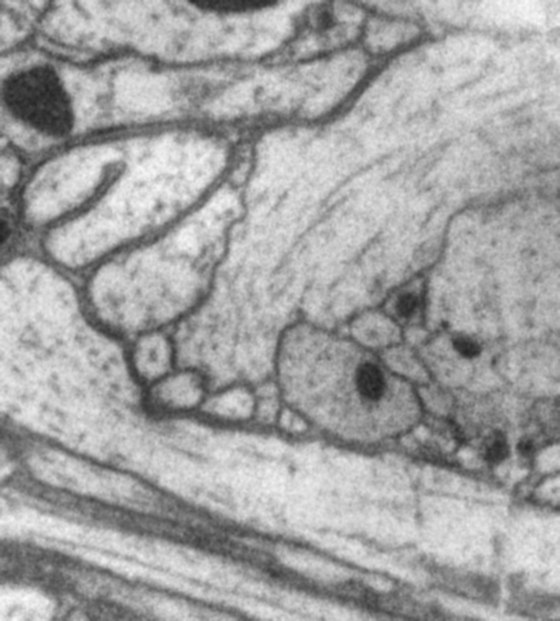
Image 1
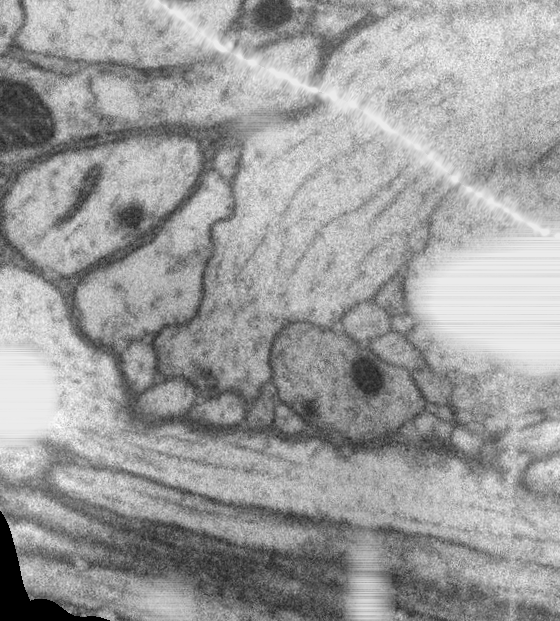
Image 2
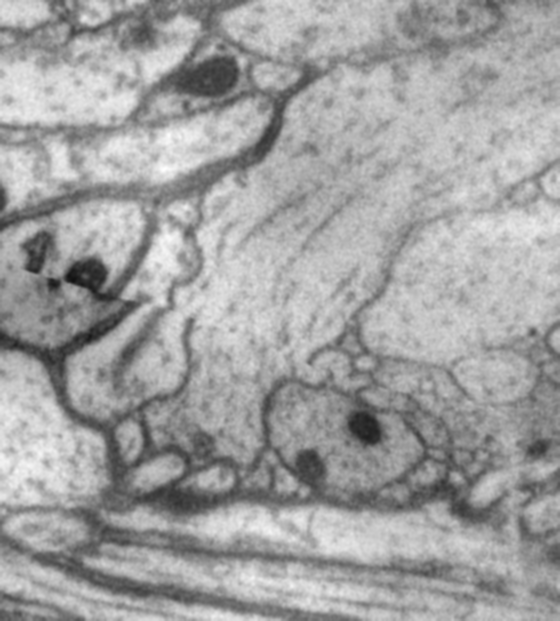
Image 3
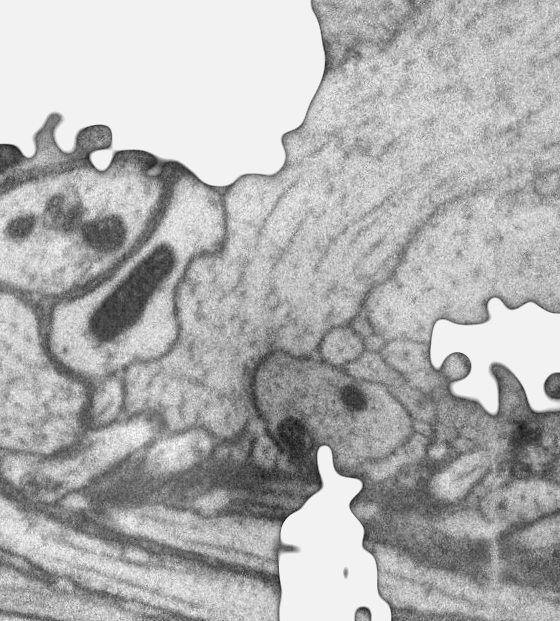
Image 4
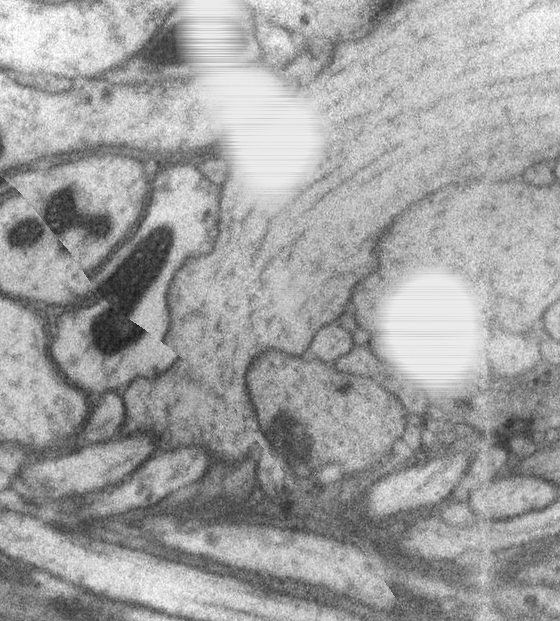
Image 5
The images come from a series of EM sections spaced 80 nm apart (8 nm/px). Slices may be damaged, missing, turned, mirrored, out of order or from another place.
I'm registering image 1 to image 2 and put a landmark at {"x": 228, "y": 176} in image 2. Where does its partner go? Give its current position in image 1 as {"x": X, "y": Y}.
{"x": 244, "y": 179}

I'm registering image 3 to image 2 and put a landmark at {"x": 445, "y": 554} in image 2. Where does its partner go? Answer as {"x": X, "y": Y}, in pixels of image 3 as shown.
{"x": 454, "y": 594}

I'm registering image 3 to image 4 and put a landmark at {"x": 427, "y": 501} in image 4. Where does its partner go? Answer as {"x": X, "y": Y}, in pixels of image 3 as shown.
{"x": 447, "y": 526}

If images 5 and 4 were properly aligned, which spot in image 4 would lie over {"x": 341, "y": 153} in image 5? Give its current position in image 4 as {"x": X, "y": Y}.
{"x": 349, "y": 161}

